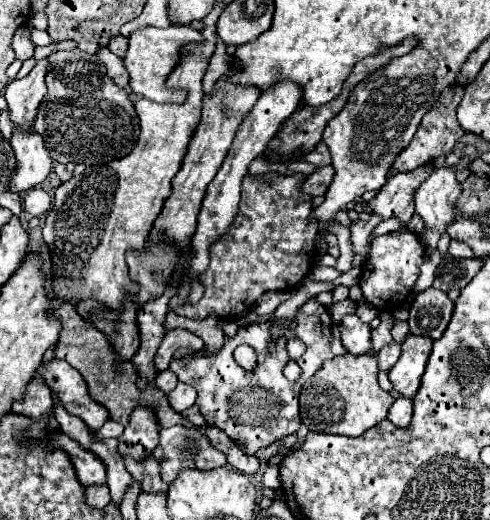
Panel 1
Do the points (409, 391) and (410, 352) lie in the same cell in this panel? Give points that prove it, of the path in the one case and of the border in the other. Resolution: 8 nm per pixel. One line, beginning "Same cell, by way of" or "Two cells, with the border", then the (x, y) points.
Same cell, by way of (413, 386), (410, 367)

